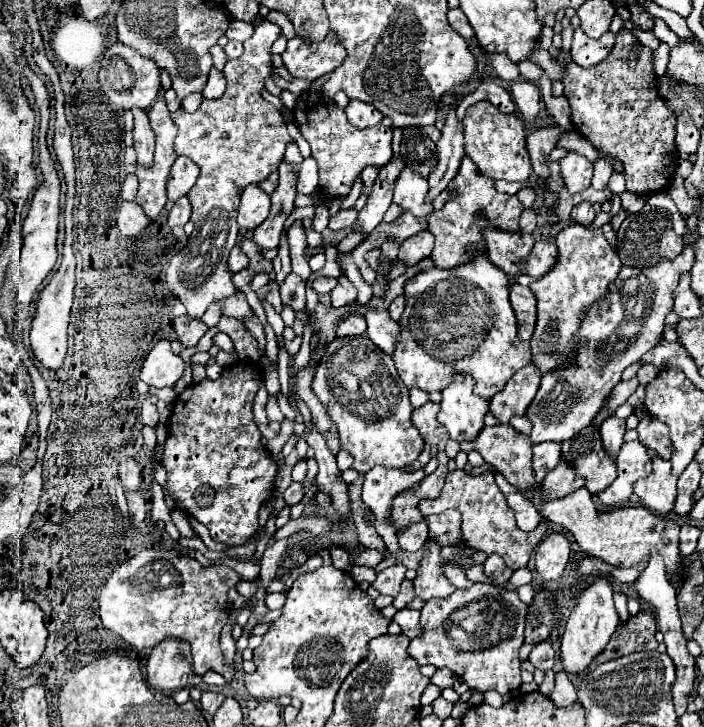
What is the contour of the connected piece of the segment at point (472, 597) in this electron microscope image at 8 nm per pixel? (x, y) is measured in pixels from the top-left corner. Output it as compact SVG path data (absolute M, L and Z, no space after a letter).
M473 584L469 590L455 590L447 598L429 600L421 610L421 630L423 634L411 640L409 656L413 656L421 666L433 664L435 668L449 668L453 674L463 678L471 690L487 692L497 690L499 694L509 694L521 686L521 668L519 668L519 648L523 644L527 606L519 600L517 592L503 592L495 586Z

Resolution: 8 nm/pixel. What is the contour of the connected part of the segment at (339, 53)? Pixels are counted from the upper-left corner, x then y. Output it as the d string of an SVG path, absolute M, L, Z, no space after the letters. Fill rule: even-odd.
M295 36L287 42L287 50L281 54L285 68L295 78L317 80L327 72L333 72L345 60L345 48L337 44L337 36L329 36L321 42L307 42Z

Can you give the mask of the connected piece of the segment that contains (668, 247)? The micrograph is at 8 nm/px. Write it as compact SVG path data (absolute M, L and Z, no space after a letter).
M645 204L645 208L633 216L627 216L617 232L617 254L623 266L633 268L647 268L657 264L657 260L673 260L683 252L683 238L673 232L671 216L663 208L651 208Z

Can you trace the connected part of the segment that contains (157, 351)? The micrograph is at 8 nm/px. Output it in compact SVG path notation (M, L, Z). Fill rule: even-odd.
M161 340L147 354L139 376L147 386L165 388L165 386L175 386L183 370L185 370L183 360L171 352L171 346L167 340Z

